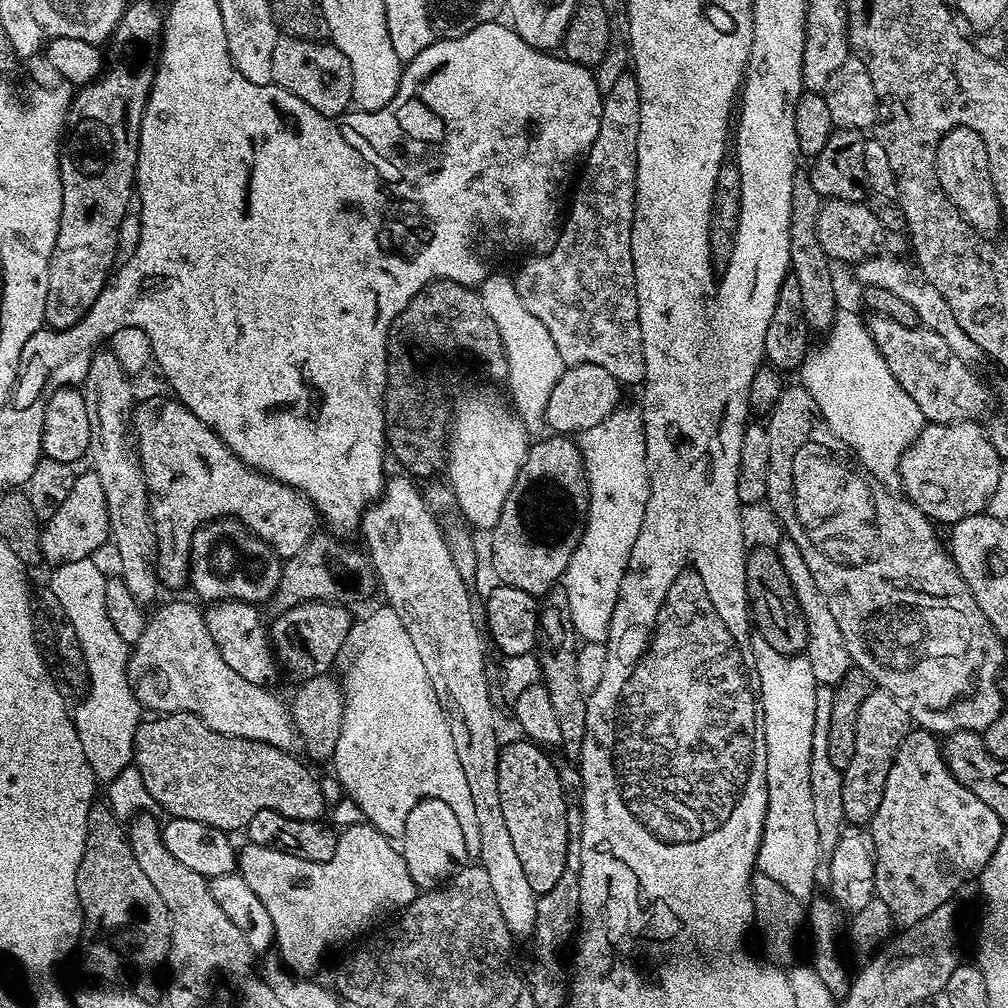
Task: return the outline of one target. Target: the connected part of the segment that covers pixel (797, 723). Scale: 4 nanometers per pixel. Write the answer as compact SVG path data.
M753 631L750 636L750 651L760 683L760 715L764 726L766 746L766 786L768 787L768 805L764 819L764 833L760 849L756 855L756 868L781 893L789 892L796 900L807 901L817 887L814 872L818 866L818 829L814 822L814 805L811 798L810 762L811 746L814 745L815 690L817 688L814 670L810 670L807 655L787 656L770 646L762 634Z

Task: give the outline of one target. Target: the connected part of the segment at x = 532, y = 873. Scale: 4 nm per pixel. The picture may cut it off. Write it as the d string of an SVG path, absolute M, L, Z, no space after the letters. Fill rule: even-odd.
M527 738L512 740L509 744L505 743L500 749L498 758L498 798L502 802L502 818L506 818L506 830L510 830L510 838L514 841L514 851L518 854L518 862L522 862L522 870L526 870L526 878L530 886L536 893L549 892L554 890L558 878L562 878L562 870L566 866L566 854L568 853L568 831L566 830L566 802L564 801L564 791L560 781L560 773L557 765L552 765L552 760L547 756L545 749L539 744L532 743Z

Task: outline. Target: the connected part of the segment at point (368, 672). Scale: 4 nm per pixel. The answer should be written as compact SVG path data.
M381 606L381 608L376 608L369 620L357 619L353 623L352 628L349 630L347 643L350 648L356 651L356 657L353 658L352 665L348 668L348 688L346 684L346 691L344 692L344 717L340 727L340 737L330 761L331 767L336 767L334 775L342 783L346 796L353 799L361 807L367 823L374 825L383 836L389 838L403 837L406 818L410 814L410 810L414 810L414 806L418 801L438 798L442 802L446 802L450 806L450 810L454 810L454 814L458 814L458 826L462 826L462 838L466 838L466 850L469 857L479 857L482 842L478 830L478 814L474 810L474 798L471 797L470 786L466 780L462 762L458 760L458 750L454 746L454 738L448 725L448 717L445 716L444 707L440 704L440 700L434 692L434 686L430 682L430 674L426 674L426 666L422 666L422 658L418 656L418 650L414 650L414 642L410 640L410 634L406 632L406 626L402 624L402 618L398 618L398 614L394 614L394 610L390 607Z

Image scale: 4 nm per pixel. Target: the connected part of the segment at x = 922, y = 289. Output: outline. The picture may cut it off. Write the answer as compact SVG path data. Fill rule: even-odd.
M888 255L869 256L868 259L861 260L855 265L856 276L861 280L861 285L878 286L882 290L894 290L894 294L898 294L898 298L902 298L905 302L910 302L910 306L914 306L917 321L934 334L938 334L938 338L943 338L946 346L950 346L950 350L954 350L958 359L965 362L981 359L982 353L979 346L974 342L974 338L970 338L970 334L966 334L966 330L962 330L962 326L958 326L958 318L954 318L950 306L946 306L946 298L942 298L942 294L938 294L938 290L934 290L934 286L930 286L927 280L921 278L917 269L909 261L908 265L906 261Z

